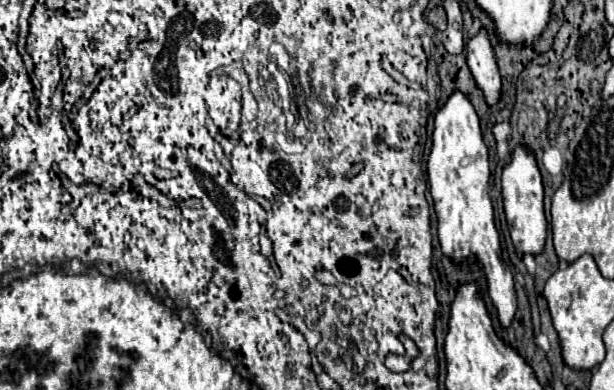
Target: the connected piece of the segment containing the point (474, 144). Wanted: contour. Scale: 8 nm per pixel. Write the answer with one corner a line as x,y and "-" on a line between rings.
455,90
435,114
433,146
427,160
429,190
439,220
439,240
443,252
455,262
475,256
483,264
487,274
487,290
499,312
501,326
509,326
517,302
513,274
501,260
499,232
495,228
495,212
489,198
489,174
489,152
481,136
479,116
469,96
461,90

